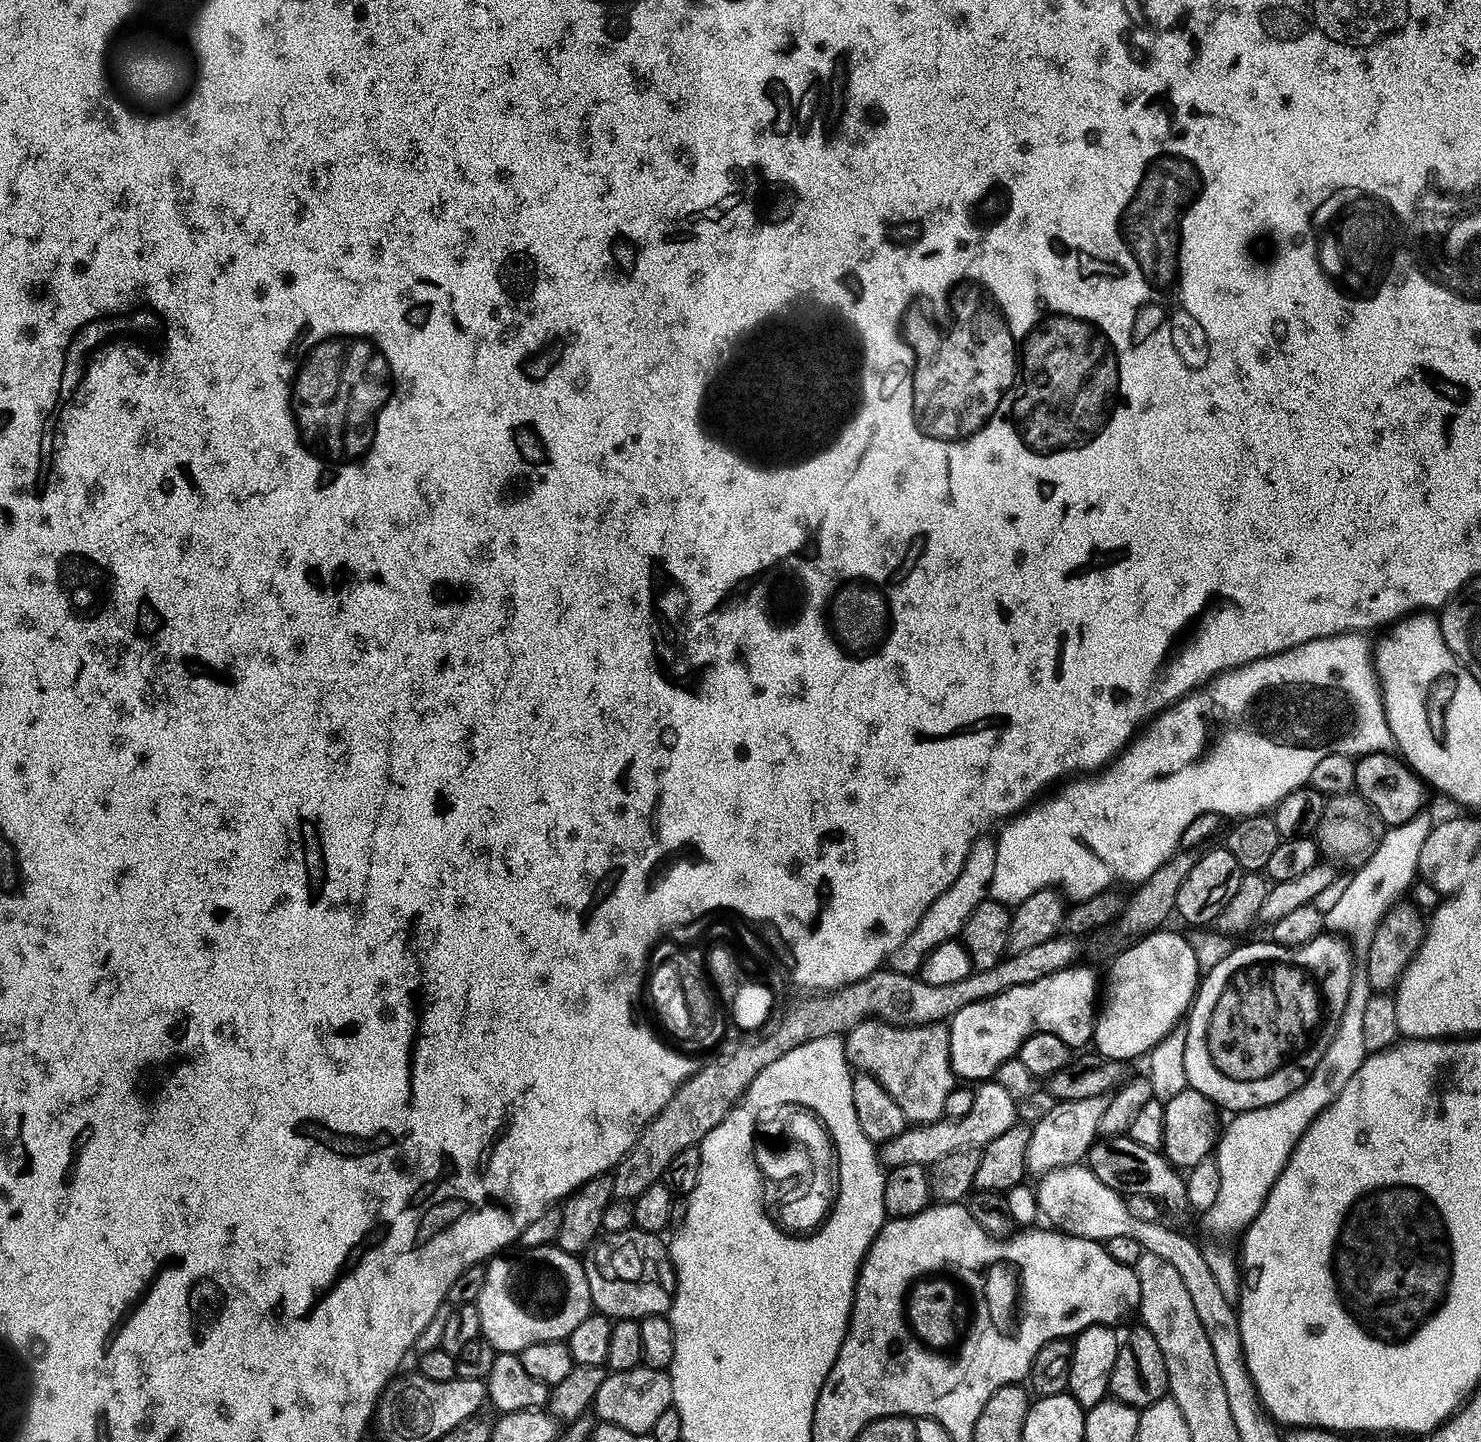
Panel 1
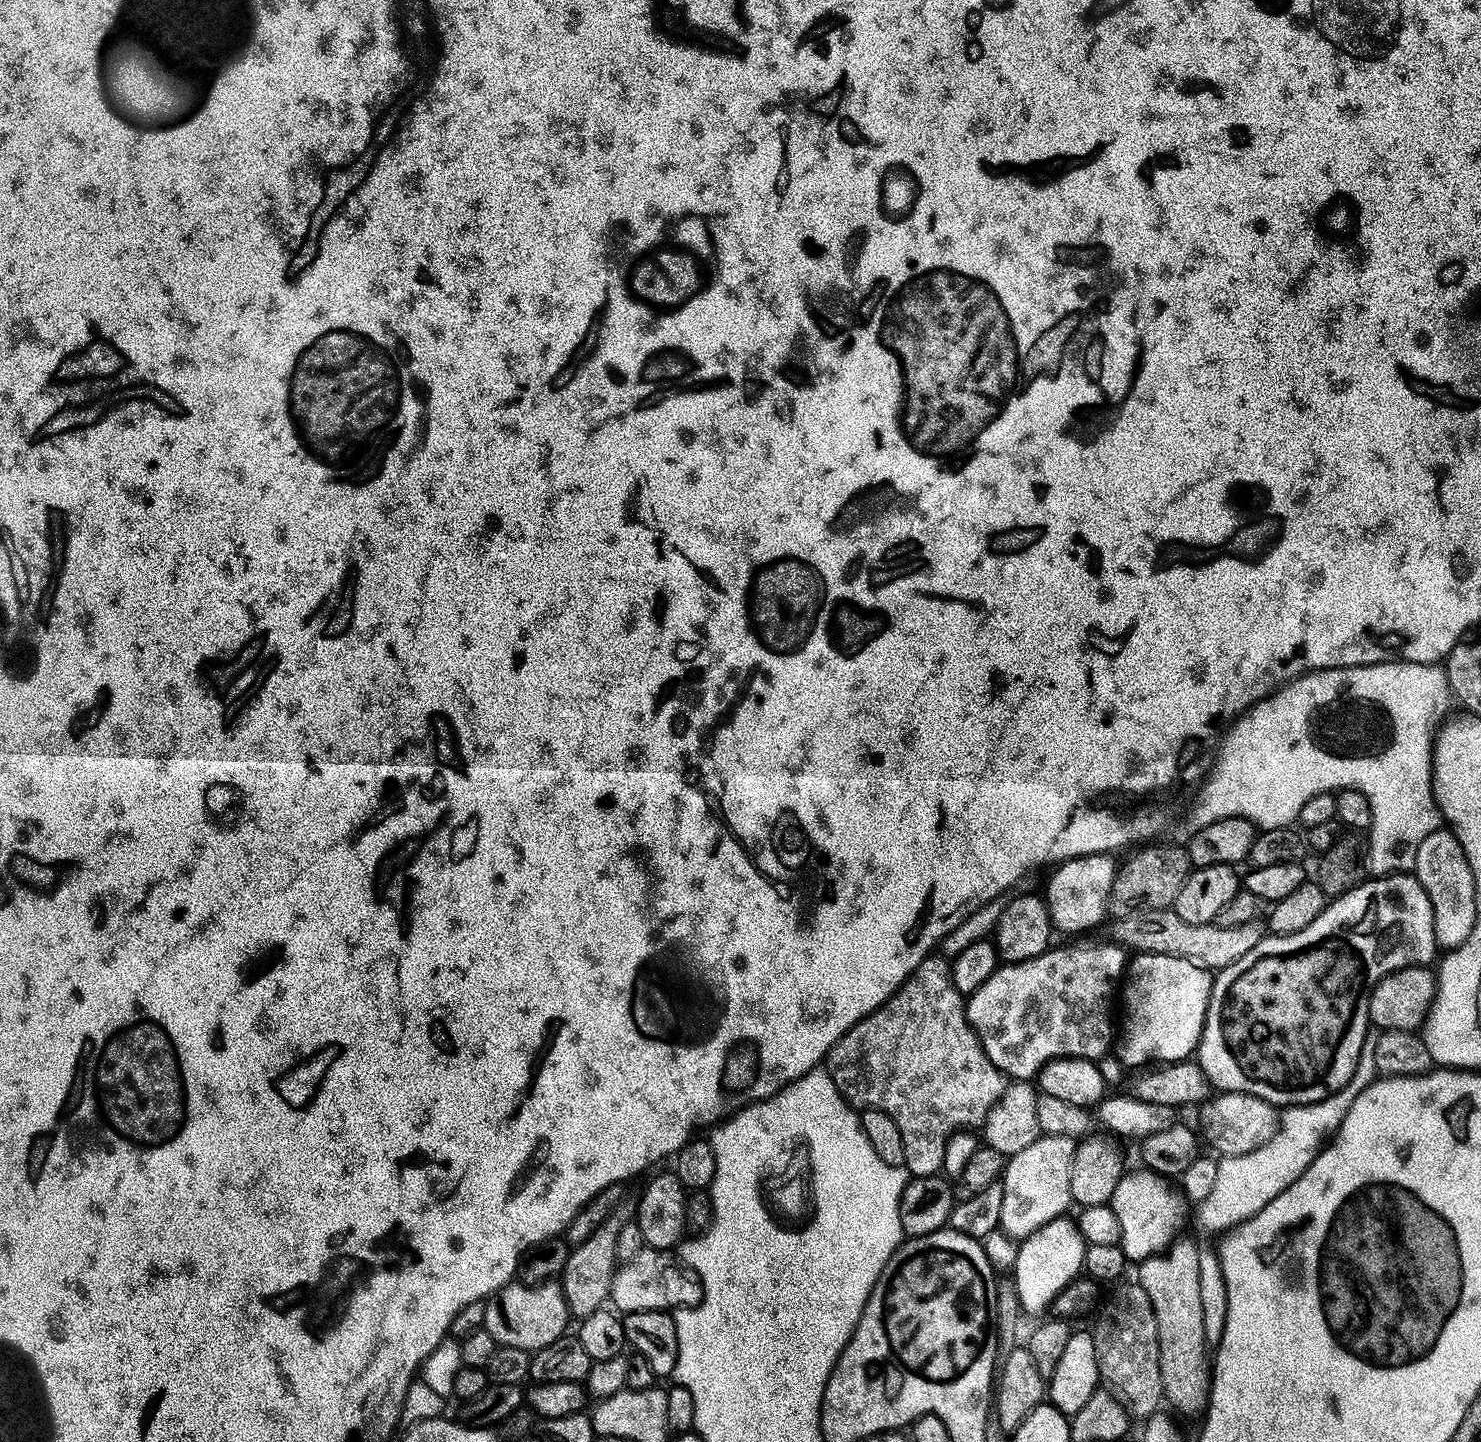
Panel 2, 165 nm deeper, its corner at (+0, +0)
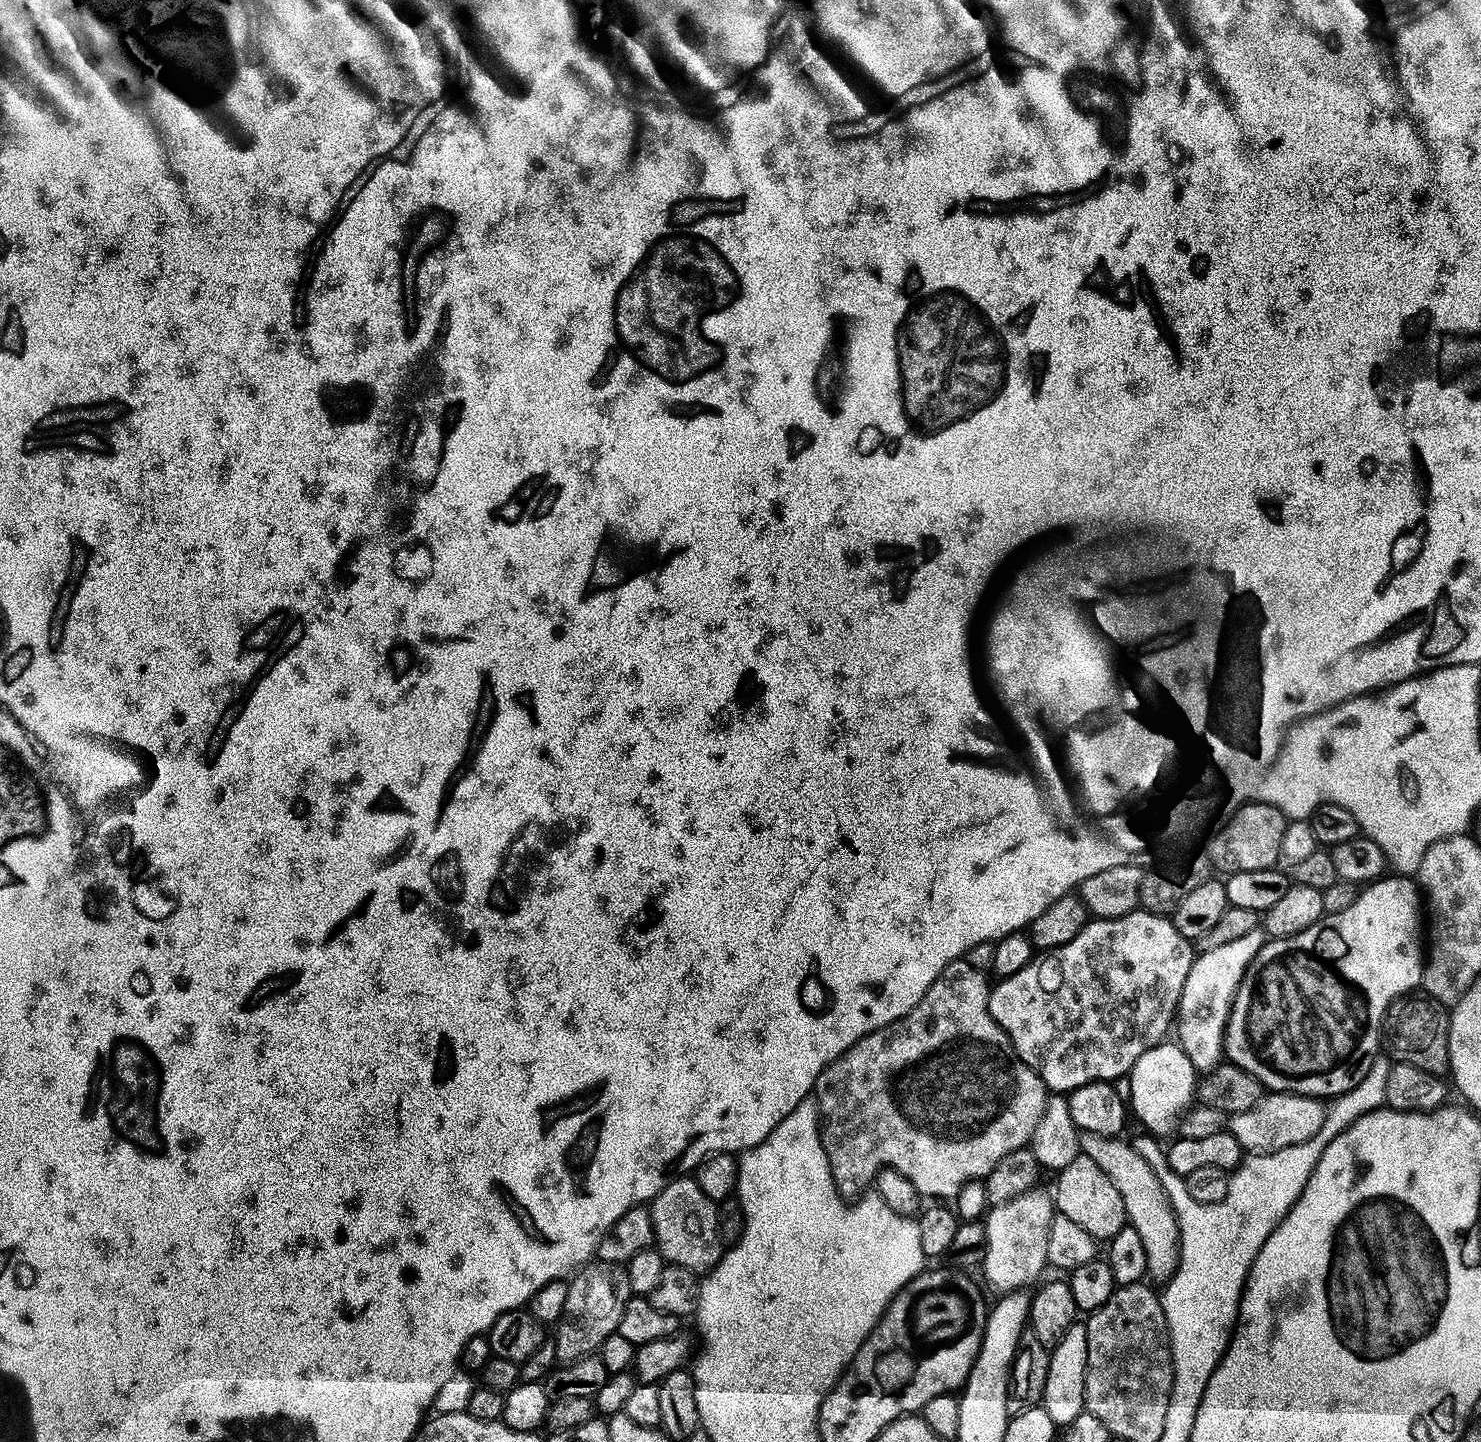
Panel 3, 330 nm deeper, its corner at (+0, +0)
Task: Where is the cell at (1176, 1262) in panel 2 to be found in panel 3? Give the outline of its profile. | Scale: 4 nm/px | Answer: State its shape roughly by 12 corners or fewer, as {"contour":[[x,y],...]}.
{"contour":[[1086,1132],[1080,1151],[1122,1194],[1147,1275],[1167,1282],[1180,1227],[1160,1177],[1124,1138]]}

